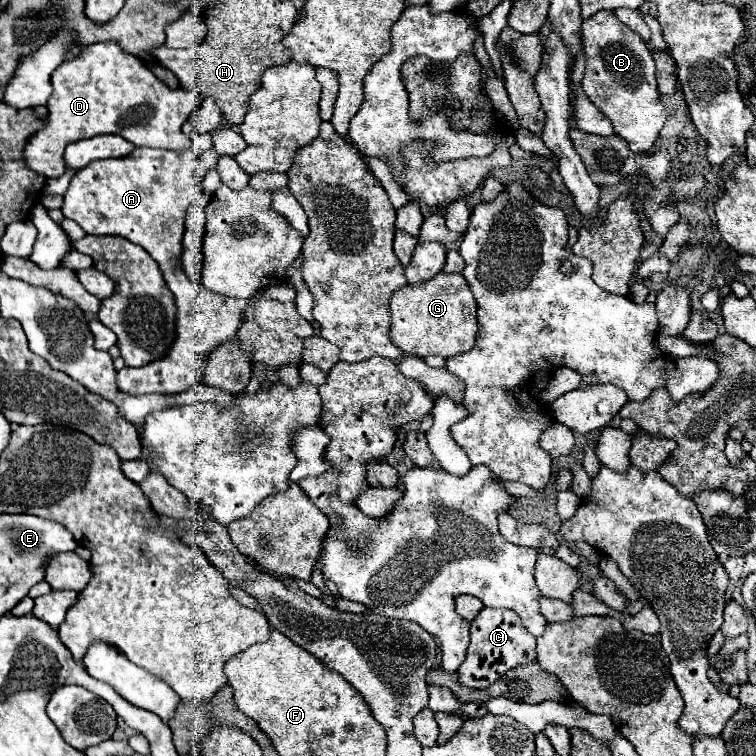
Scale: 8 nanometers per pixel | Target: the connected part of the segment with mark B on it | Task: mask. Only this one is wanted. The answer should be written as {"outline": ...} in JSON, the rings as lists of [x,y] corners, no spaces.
{"outline":[[[600,10],[582,22],[582,42],[586,54],[584,94],[612,120],[614,132],[628,142],[632,152],[648,152],[666,122],[666,112],[656,92],[654,60],[648,44],[630,28],[624,28],[616,14],[608,10]]]}

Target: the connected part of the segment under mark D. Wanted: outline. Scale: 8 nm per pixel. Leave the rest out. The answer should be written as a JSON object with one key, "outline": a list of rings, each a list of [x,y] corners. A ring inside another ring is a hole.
{"outline":[[[108,40],[108,42],[96,42],[90,44],[86,48],[82,48],[82,52],[72,58],[70,62],[64,62],[56,68],[56,72],[52,74],[52,86],[54,92],[48,100],[48,124],[46,128],[42,128],[40,132],[36,132],[26,148],[24,148],[24,160],[26,164],[46,176],[46,178],[58,178],[64,174],[64,164],[62,164],[62,150],[76,140],[84,140],[84,138],[92,138],[98,134],[118,134],[122,138],[126,138],[128,142],[132,142],[134,146],[148,146],[148,148],[164,148],[164,150],[186,150],[190,148],[190,138],[186,138],[182,134],[182,124],[190,118],[190,114],[200,106],[200,94],[194,90],[186,90],[186,88],[168,88],[164,86],[146,66],[140,58],[136,58],[134,54],[124,52],[118,42]]]}

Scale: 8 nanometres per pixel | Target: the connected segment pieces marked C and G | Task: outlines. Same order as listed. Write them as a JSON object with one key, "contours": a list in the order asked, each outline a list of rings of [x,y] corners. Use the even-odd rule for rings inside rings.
{"contours":[[[[484,608],[470,622],[470,646],[466,652],[466,660],[458,668],[458,680],[468,688],[488,688],[500,676],[504,676],[508,670],[522,666],[522,664],[530,664],[534,660],[536,660],[536,638],[524,628],[520,616],[512,610],[506,610],[506,608]]],[[[438,272],[434,278],[430,278],[426,282],[406,284],[396,290],[396,294],[390,300],[390,312],[392,312],[390,338],[402,352],[406,352],[410,356],[418,356],[418,358],[426,358],[432,354],[442,356],[442,358],[452,358],[452,356],[464,354],[464,352],[472,350],[474,342],[476,342],[476,332],[478,332],[476,308],[478,308],[476,300],[462,274]]]]}

